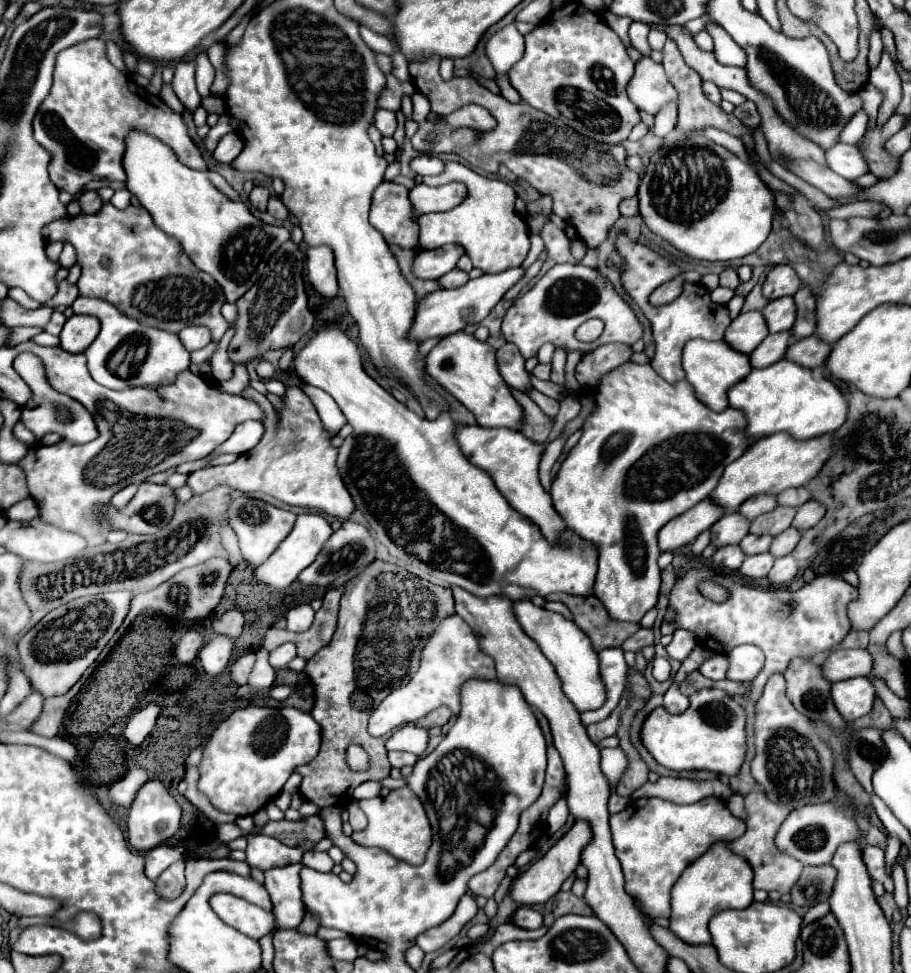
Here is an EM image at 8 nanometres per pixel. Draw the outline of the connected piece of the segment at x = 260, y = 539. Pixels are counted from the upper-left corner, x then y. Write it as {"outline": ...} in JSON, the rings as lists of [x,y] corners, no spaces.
{"outline":[[[239,497],[229,507],[229,519],[231,519],[233,531],[239,537],[239,547],[245,561],[251,565],[261,565],[279,547],[279,543],[291,533],[297,515],[285,509],[277,509],[275,505],[259,501],[259,499]]]}

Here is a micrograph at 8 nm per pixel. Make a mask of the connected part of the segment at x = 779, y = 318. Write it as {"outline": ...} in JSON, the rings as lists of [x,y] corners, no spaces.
{"outline":[[[779,297],[767,303],[767,307],[763,309],[763,315],[767,319],[769,325],[769,333],[779,333],[779,331],[787,331],[793,327],[793,321],[797,317],[797,307],[793,297]]]}

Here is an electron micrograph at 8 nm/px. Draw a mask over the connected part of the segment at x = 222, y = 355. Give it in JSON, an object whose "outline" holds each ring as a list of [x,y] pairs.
{"outline":[[[231,326],[219,341],[217,350],[210,360],[212,368],[212,376],[217,381],[224,381],[229,379],[229,366],[234,366],[233,362],[228,356],[228,346],[235,334],[235,329]]]}

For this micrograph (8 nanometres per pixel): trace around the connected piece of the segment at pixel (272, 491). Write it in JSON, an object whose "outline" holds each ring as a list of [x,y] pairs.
{"outline":[[[253,387],[243,389],[241,397],[253,399],[265,413],[261,421],[265,427],[265,433],[259,445],[249,453],[241,455],[231,465],[211,467],[211,469],[191,473],[187,485],[197,495],[211,491],[217,485],[227,485],[239,491],[263,491],[287,505],[321,509],[333,517],[347,519],[355,509],[355,505],[337,469],[337,449],[331,445],[331,439],[335,435],[321,425],[321,419],[313,403],[309,401],[309,397],[297,387],[289,387],[283,397],[285,399],[283,413],[277,413],[271,407],[269,399],[257,393]]]}

